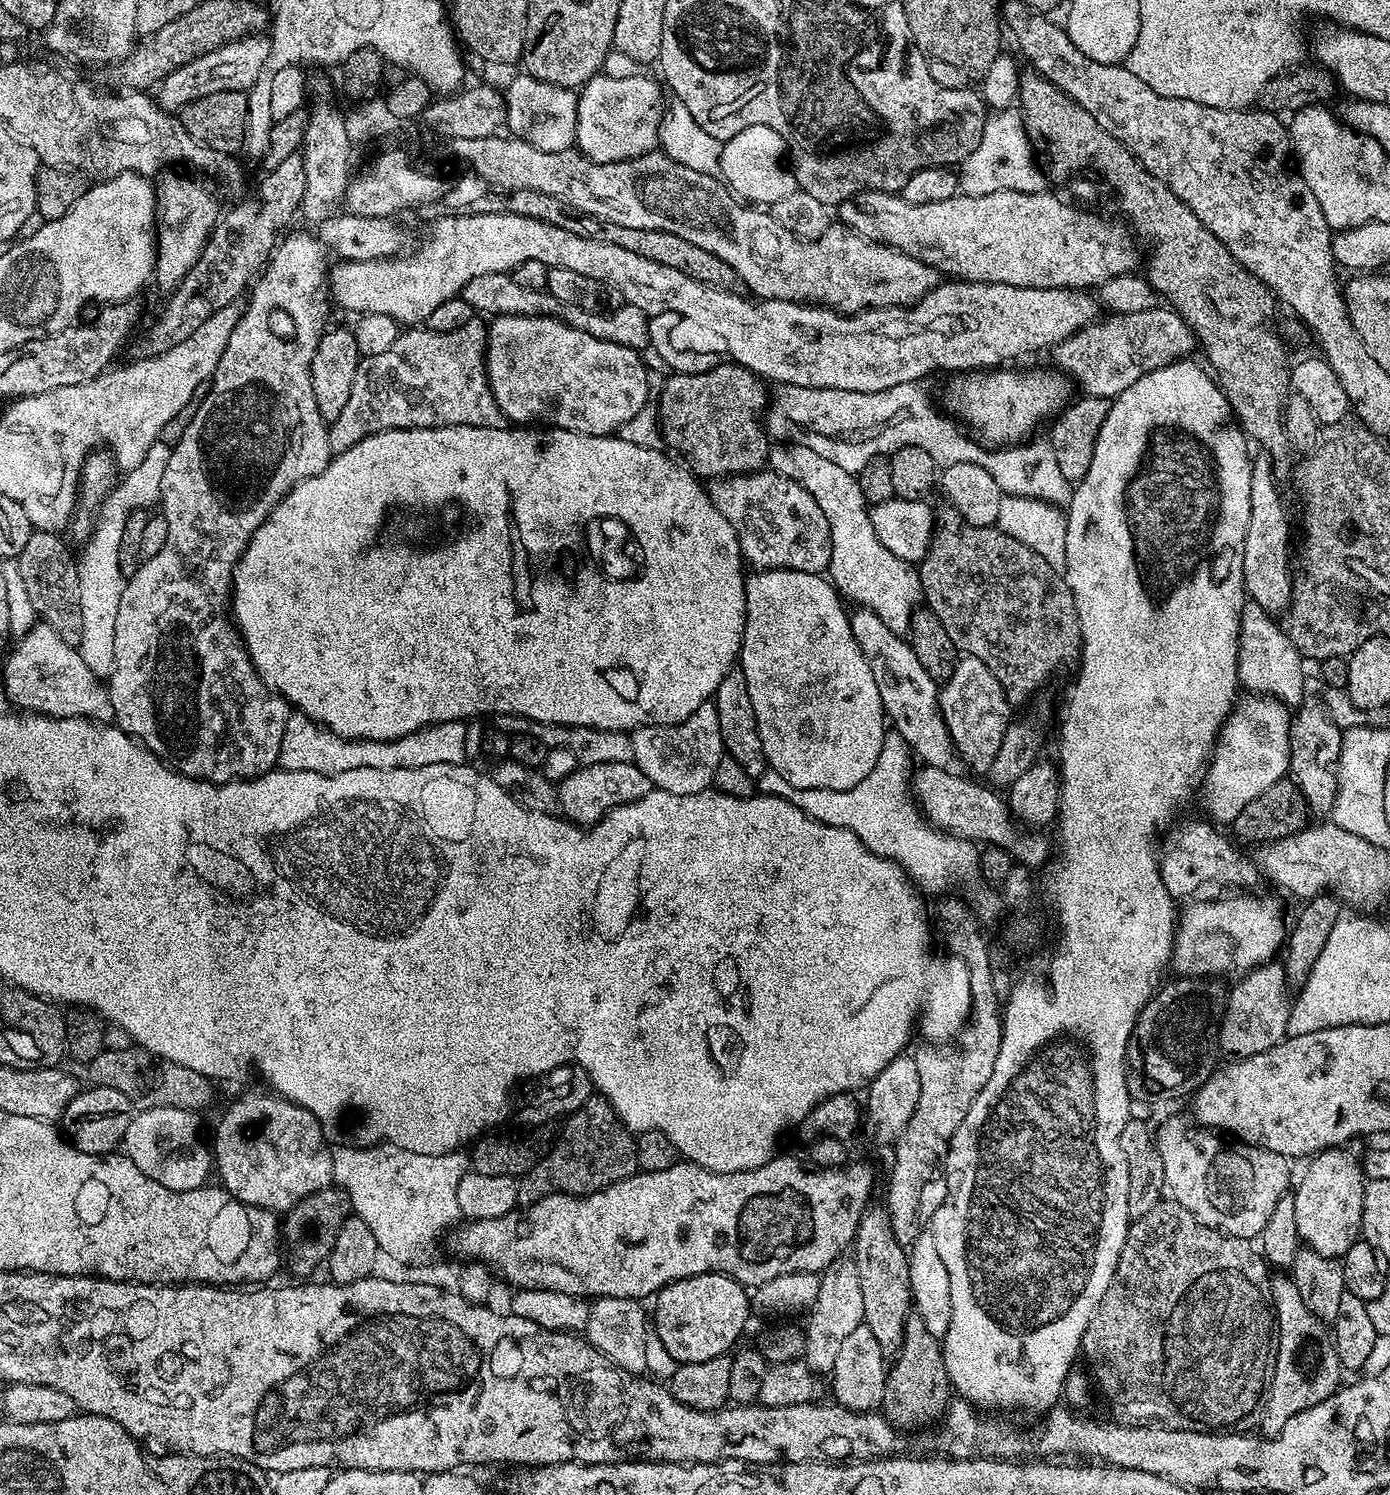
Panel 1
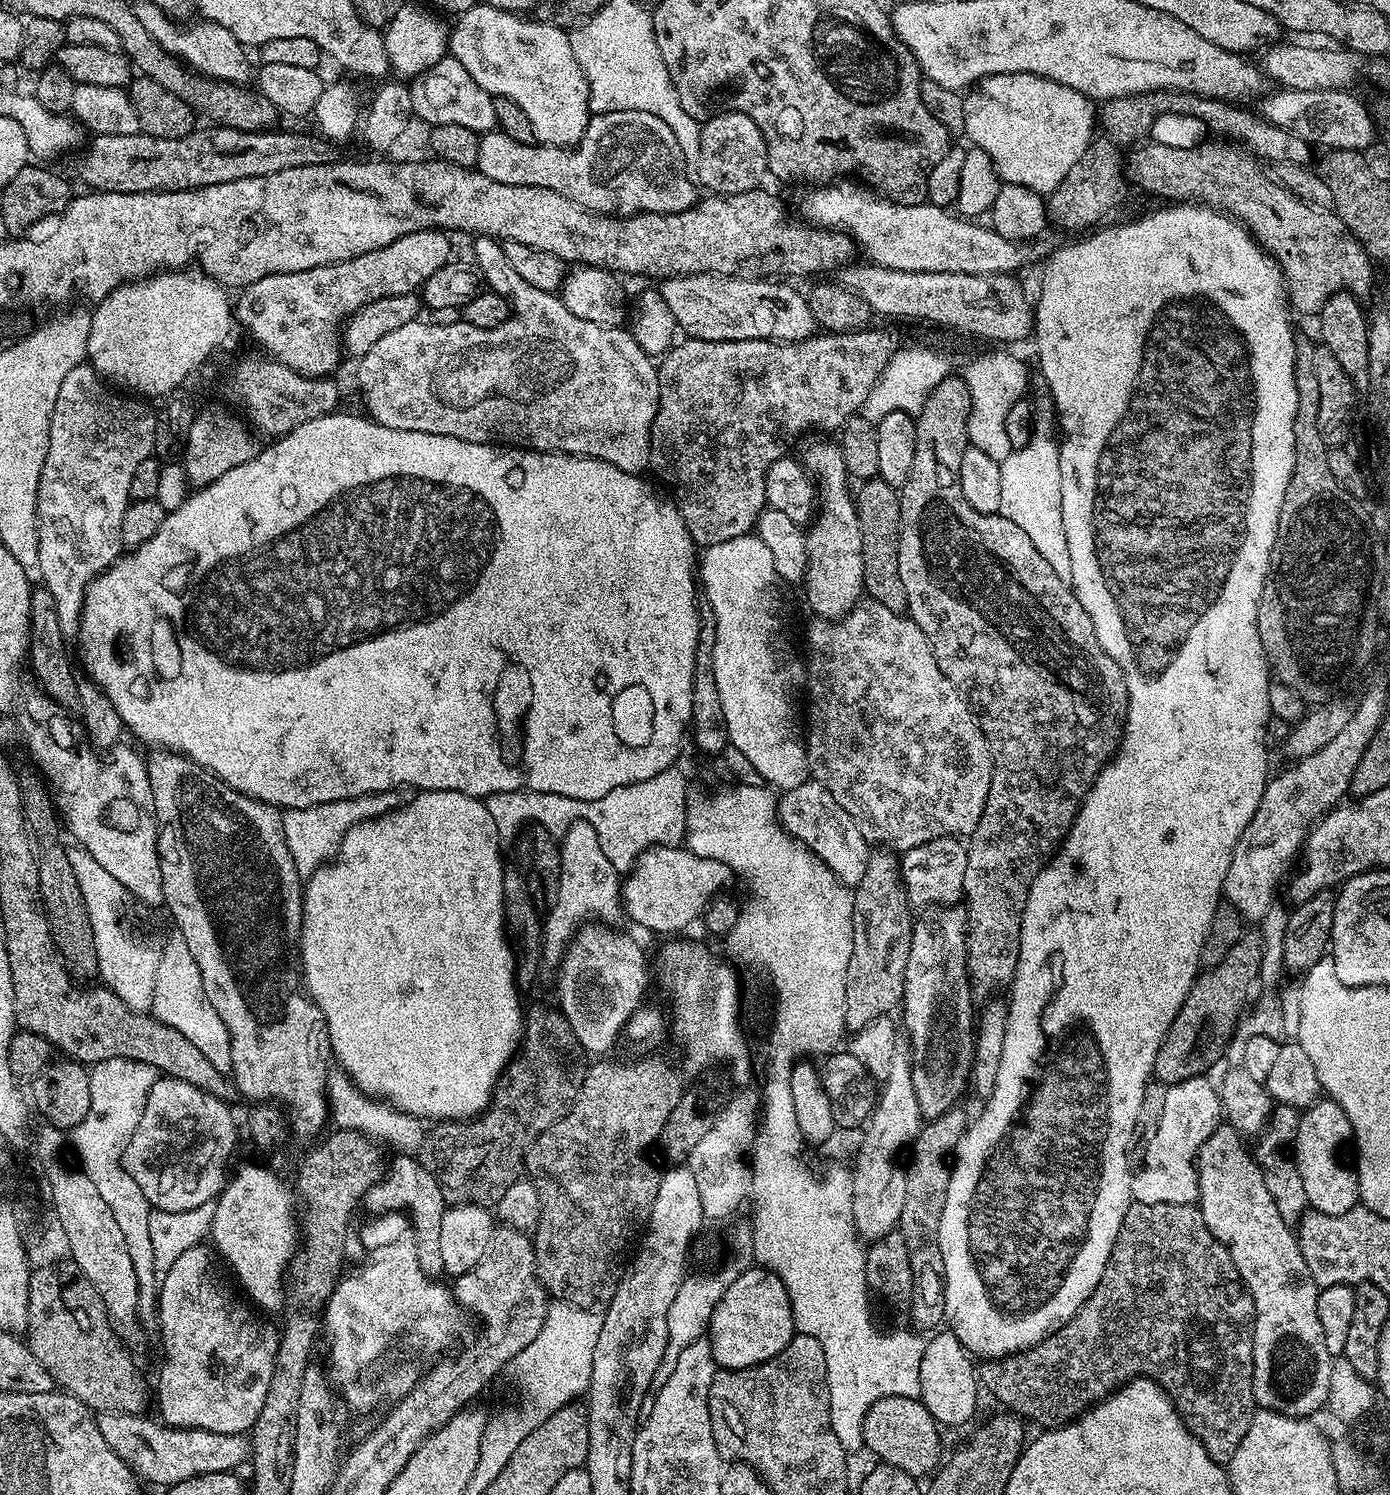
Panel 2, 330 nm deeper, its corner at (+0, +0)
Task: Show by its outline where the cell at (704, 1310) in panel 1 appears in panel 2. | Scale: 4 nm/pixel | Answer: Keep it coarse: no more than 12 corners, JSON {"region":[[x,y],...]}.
{"region":[[782,1278],[734,1279],[706,1331],[724,1370],[764,1364],[796,1323]]}

